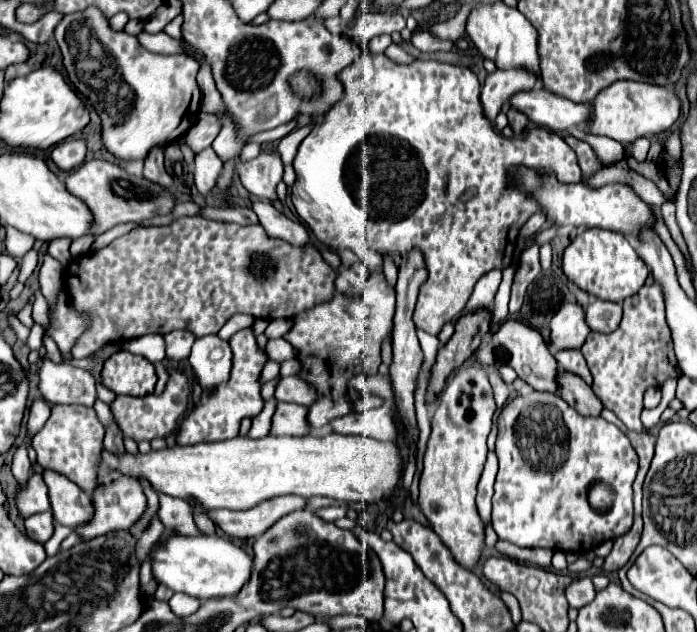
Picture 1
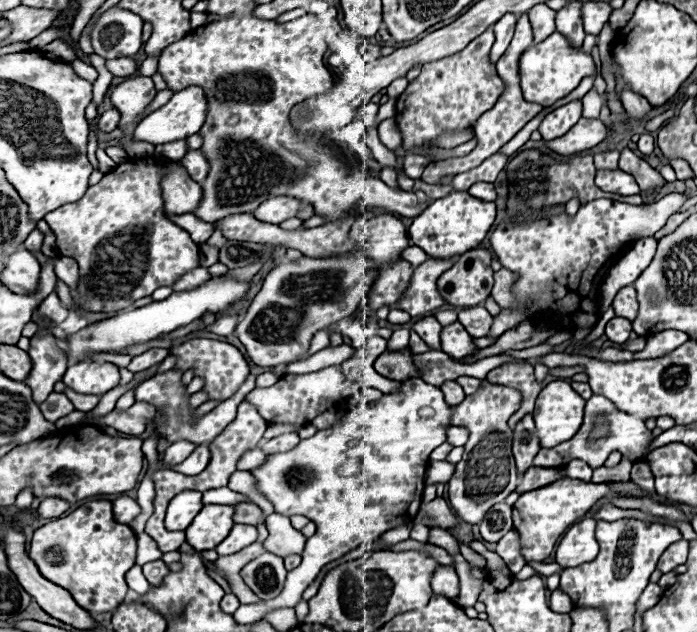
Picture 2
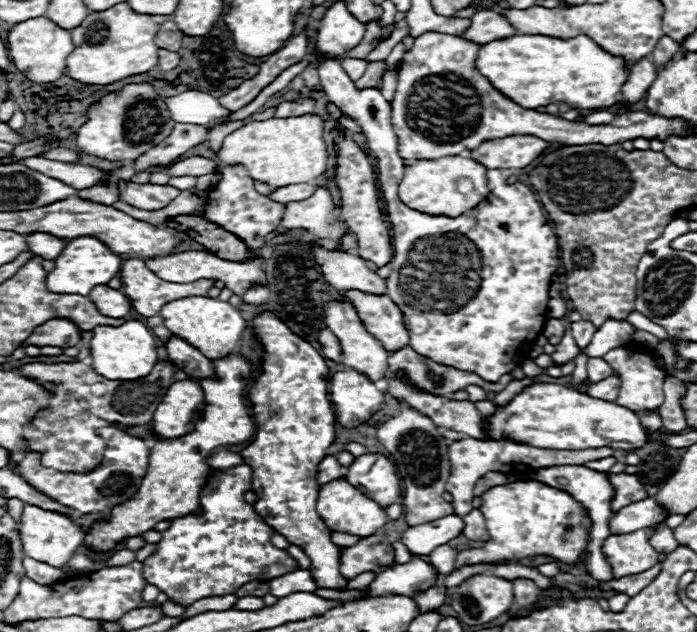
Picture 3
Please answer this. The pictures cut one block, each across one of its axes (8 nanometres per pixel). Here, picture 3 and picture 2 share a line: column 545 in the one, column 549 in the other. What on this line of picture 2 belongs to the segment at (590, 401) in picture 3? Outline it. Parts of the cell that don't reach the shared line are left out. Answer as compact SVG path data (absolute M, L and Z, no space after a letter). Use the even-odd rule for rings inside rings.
M556 380L542 388L534 412L542 448L554 448L578 432L584 416L584 404L586 400L574 392L566 380Z

